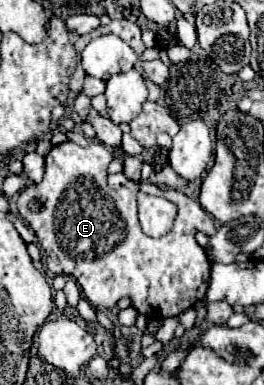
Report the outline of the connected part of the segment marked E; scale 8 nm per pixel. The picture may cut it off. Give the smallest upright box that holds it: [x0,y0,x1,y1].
[18,139,216,319]

